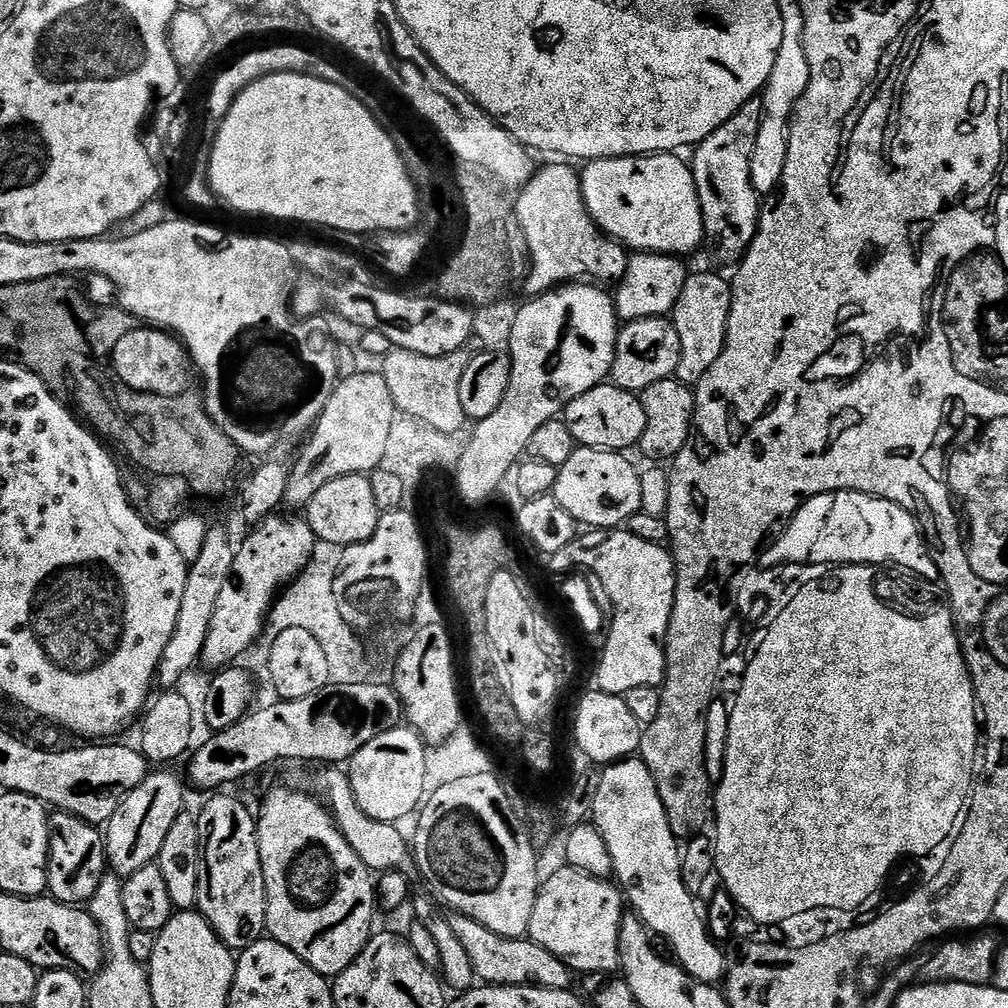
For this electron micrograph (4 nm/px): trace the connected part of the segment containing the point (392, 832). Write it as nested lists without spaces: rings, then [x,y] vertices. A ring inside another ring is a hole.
[[[320,766],[315,769],[316,777],[312,780],[311,791],[318,794],[325,808],[332,814],[332,820],[338,826],[342,838],[350,842],[354,854],[362,858],[362,862],[373,873],[381,874],[396,869],[407,869],[410,864],[410,840],[403,836],[397,825],[378,822],[378,818],[370,818],[362,806],[358,806],[358,798],[354,798],[354,786],[350,786],[347,771],[340,766]]]

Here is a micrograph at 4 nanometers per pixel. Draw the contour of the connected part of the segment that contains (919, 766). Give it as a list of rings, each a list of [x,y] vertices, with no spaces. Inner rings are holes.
[[[874,564],[833,566],[832,576],[828,576],[828,580],[818,580],[818,576],[812,576],[812,572],[807,572],[807,570],[804,574],[804,567],[801,566],[800,574],[796,574],[796,578],[792,578],[791,574],[785,571],[777,578],[776,584],[778,587],[775,586],[770,590],[770,598],[776,598],[776,600],[770,601],[770,606],[778,606],[778,610],[776,610],[778,612],[776,627],[772,627],[770,634],[768,634],[766,628],[759,628],[756,623],[753,623],[742,636],[742,653],[744,652],[742,671],[748,675],[748,679],[746,682],[739,682],[738,690],[740,690],[740,693],[736,696],[736,705],[733,703],[730,708],[724,772],[720,775],[719,781],[714,788],[714,828],[716,824],[714,845],[719,883],[722,885],[723,891],[732,897],[739,911],[751,913],[756,916],[756,919],[766,921],[781,920],[783,917],[791,916],[792,912],[800,912],[805,908],[813,908],[815,905],[836,905],[836,908],[852,908],[853,905],[860,904],[861,900],[864,900],[865,896],[872,892],[876,883],[880,881],[880,877],[884,876],[884,872],[887,871],[888,865],[896,856],[900,856],[900,852],[927,852],[929,848],[939,844],[940,840],[943,840],[951,829],[952,822],[956,819],[956,813],[960,811],[961,803],[964,801],[968,788],[969,769],[972,769],[972,763],[978,759],[978,745],[982,740],[982,728],[978,723],[978,705],[976,703],[976,691],[972,685],[972,676],[968,673],[968,663],[964,660],[964,652],[960,648],[960,635],[956,633],[956,621],[952,618],[952,609],[946,603],[939,587],[933,586],[927,580],[909,578],[907,575],[897,574],[887,567]],[[796,584],[808,584],[808,586],[796,596]],[[792,598],[796,598],[796,604],[792,604],[792,608],[788,608]],[[786,608],[788,608],[788,612],[784,612],[784,616],[782,616],[780,612],[786,610]],[[976,743],[978,743],[977,748]]]

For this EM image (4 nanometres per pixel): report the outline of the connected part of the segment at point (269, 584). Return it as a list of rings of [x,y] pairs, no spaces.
[[[273,514],[260,521],[235,549],[233,569],[219,591],[218,604],[206,635],[202,657],[205,669],[219,670],[235,665],[243,652],[251,650],[252,643],[264,630],[266,632],[266,621],[278,593],[299,578],[314,554],[317,538],[307,519],[291,520],[280,515]]]

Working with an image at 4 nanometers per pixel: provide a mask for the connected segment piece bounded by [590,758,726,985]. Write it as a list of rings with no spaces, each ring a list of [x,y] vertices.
[[[639,758],[617,760],[601,771],[601,782],[598,794],[594,797],[590,815],[591,823],[600,831],[600,837],[606,842],[606,850],[612,859],[612,870],[631,911],[640,917],[640,921],[648,927],[648,931],[660,936],[672,947],[671,955],[689,976],[704,984],[715,985],[723,981],[726,971],[725,949],[709,935],[705,917],[698,907],[698,901],[683,885],[681,868],[682,844],[670,830],[670,822],[666,818],[666,810],[662,806],[662,798],[658,798],[658,786],[654,786],[654,778],[650,770]]]

